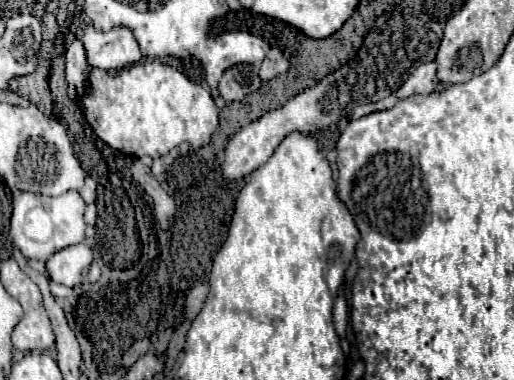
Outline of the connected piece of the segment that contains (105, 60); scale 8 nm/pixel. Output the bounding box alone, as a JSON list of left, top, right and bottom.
[82,25,142,71]

